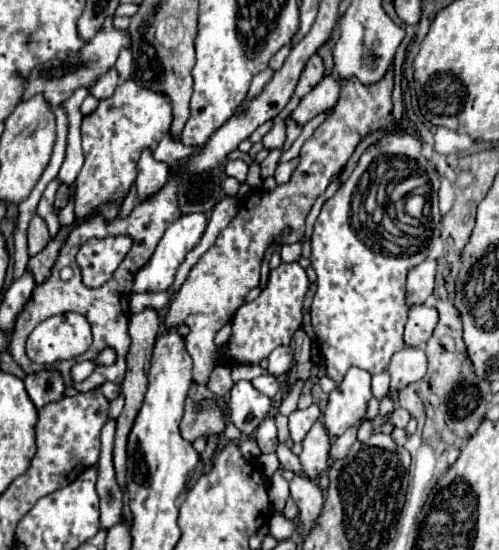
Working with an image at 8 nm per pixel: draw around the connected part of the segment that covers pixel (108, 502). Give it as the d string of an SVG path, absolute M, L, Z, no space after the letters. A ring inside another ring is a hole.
M107 419L101 429L101 457L97 463L99 479L97 493L101 499L101 529L109 531L113 525L121 521L123 511L123 491L117 483L113 469L113 435L115 435L115 419ZM105 511L109 511L109 521L105 521Z

